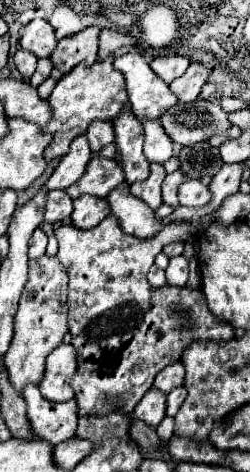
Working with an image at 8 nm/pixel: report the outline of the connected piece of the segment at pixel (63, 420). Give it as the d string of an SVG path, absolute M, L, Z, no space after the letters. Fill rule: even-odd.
M26 385L22 395L28 403L28 419L38 437L50 441L52 445L58 445L76 435L76 399L70 399L66 403L50 403L40 395L36 385Z

